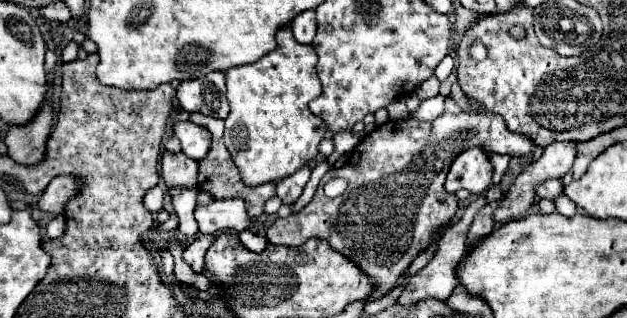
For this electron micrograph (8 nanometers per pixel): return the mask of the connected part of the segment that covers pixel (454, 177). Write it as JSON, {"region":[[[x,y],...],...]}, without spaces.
{"region":[[[479,147],[467,149],[465,153],[461,153],[449,173],[447,173],[447,181],[445,181],[445,189],[449,193],[457,193],[459,189],[467,189],[475,195],[487,191],[487,187],[491,185],[491,177],[493,177],[493,165],[491,161],[485,161],[485,153]]]}

